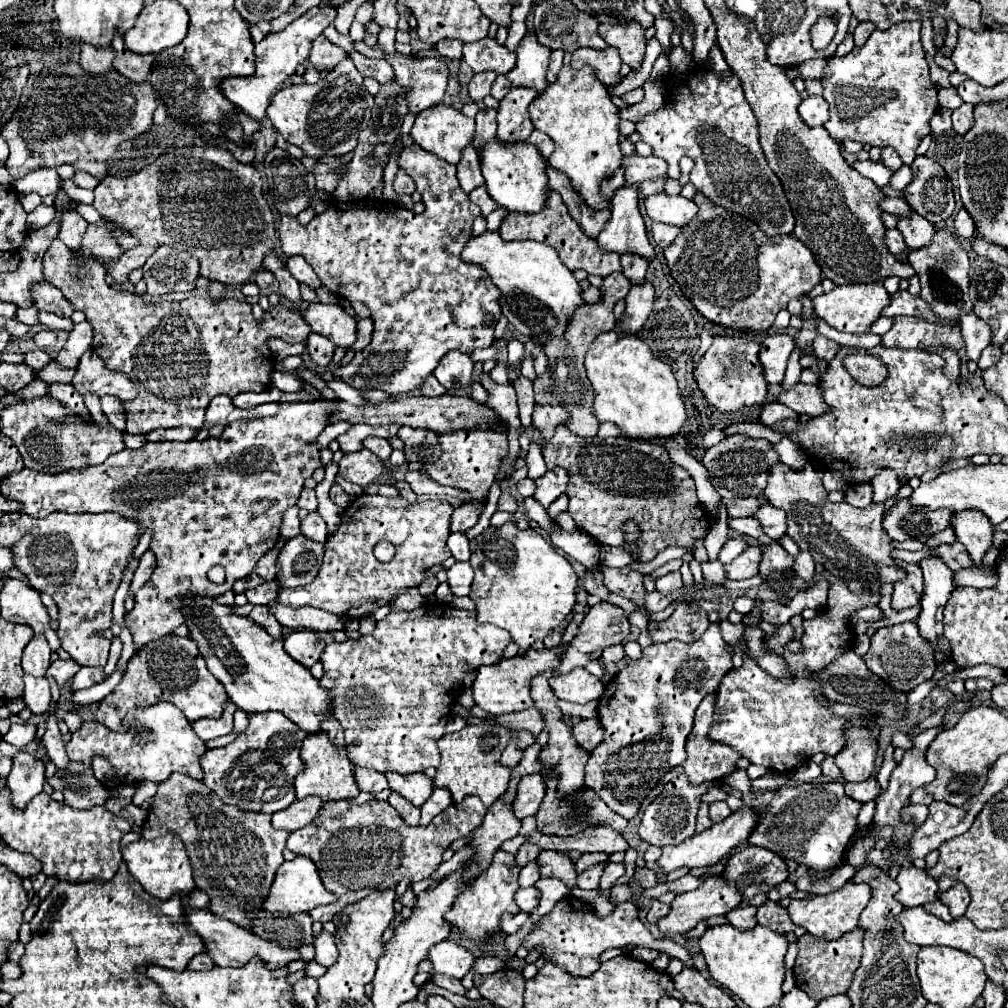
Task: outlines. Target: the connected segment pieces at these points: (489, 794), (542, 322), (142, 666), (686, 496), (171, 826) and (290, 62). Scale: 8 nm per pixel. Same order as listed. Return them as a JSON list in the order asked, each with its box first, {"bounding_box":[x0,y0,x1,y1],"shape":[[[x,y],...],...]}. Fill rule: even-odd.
[{"bounding_box":[434,724,534,808],"shape":[[[476,724],[476,726],[464,726],[460,732],[454,734],[446,734],[442,736],[442,740],[438,742],[438,750],[442,754],[442,762],[438,766],[436,778],[434,778],[434,786],[436,788],[446,788],[452,794],[452,800],[458,804],[464,796],[476,794],[480,796],[482,804],[486,808],[492,806],[492,802],[496,798],[500,798],[506,788],[508,788],[508,780],[510,774],[504,766],[500,766],[500,756],[506,748],[506,740],[510,738],[518,738],[518,740],[528,740],[528,746],[534,744],[534,736],[528,730],[508,730],[504,726],[498,724]]]},{"bounding_box":[462,232,586,344],"shape":[[[484,232],[482,236],[472,236],[466,244],[466,248],[462,250],[462,260],[472,262],[472,264],[480,264],[488,276],[492,278],[492,282],[500,288],[502,298],[500,298],[500,306],[502,306],[502,314],[508,318],[508,322],[526,338],[530,338],[534,344],[548,344],[548,340],[560,338],[564,336],[564,328],[568,326],[568,320],[572,320],[572,316],[576,314],[576,308],[580,308],[580,304],[586,304],[582,298],[582,288],[578,284],[578,280],[574,278],[574,274],[560,262],[558,254],[554,248],[550,248],[548,244],[540,244],[540,242],[530,242],[530,240],[516,240],[516,242],[504,242],[498,232]]]},{"bounding_box":[96,634,228,730],"shape":[[[168,634],[160,640],[152,640],[142,646],[128,662],[128,670],[122,682],[108,694],[98,708],[96,720],[102,722],[110,730],[120,730],[122,718],[134,706],[148,706],[160,700],[172,702],[178,706],[184,716],[194,722],[200,718],[216,718],[222,716],[224,704],[228,702],[228,694],[224,686],[208,672],[204,658],[200,656],[196,642],[192,638],[182,638],[176,634]]]},{"bounding_box":[518,424,710,562],"shape":[[[560,424],[548,444],[540,440],[540,432],[536,432],[536,426],[520,426],[518,434],[526,434],[530,442],[536,442],[542,448],[542,454],[546,458],[546,466],[564,466],[570,482],[566,488],[566,496],[570,498],[570,516],[576,522],[578,530],[590,534],[596,542],[606,546],[620,546],[638,562],[650,562],[656,558],[658,552],[662,552],[668,546],[682,546],[688,552],[696,550],[696,542],[704,542],[706,534],[710,532],[710,520],[700,508],[700,502],[696,498],[696,488],[692,476],[678,464],[672,462],[666,448],[658,442],[642,442],[642,440],[630,440],[630,438],[578,438],[572,434],[564,424]],[[632,520],[640,528],[640,536],[634,542],[626,540],[624,524]]]},{"bounding_box":[142,774,288,928],"shape":[[[172,774],[160,782],[144,822],[142,838],[154,840],[154,836],[164,836],[164,832],[176,832],[184,840],[196,886],[210,896],[208,910],[244,928],[244,910],[262,908],[276,868],[284,862],[282,850],[288,832],[274,830],[268,814],[244,812],[224,804],[202,780],[184,774]]]},{"bounding_box":[222,6,336,122],"shape":[[[316,6],[316,8],[310,8],[304,16],[300,16],[298,20],[294,20],[288,28],[284,28],[282,32],[274,32],[274,34],[268,34],[262,42],[256,44],[256,72],[248,78],[226,78],[222,82],[222,92],[224,96],[242,108],[244,114],[252,116],[256,122],[262,122],[268,114],[266,114],[266,108],[270,104],[270,98],[272,94],[280,88],[280,84],[284,80],[288,80],[294,72],[296,72],[296,66],[306,62],[308,60],[308,52],[312,48],[312,40],[316,36],[320,36],[324,32],[324,28],[328,28],[336,18],[336,8],[332,6]]]}]

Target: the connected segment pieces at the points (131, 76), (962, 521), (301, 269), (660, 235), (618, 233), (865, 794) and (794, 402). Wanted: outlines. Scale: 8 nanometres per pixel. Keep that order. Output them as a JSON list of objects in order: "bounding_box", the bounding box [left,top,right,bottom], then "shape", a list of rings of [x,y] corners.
[{"bounding_box":[114,50,154,84],"shape":[[[122,50],[122,52],[116,52],[114,68],[116,68],[120,74],[128,76],[128,80],[132,80],[132,82],[138,84],[138,82],[148,80],[152,62],[154,62],[154,56],[140,56],[140,54]]]},{"bounding_box":[952,510,992,564],"shape":[[[966,510],[954,514],[952,526],[956,530],[958,542],[962,542],[972,558],[972,562],[980,564],[986,552],[992,548],[992,524],[978,510]]]},{"bounding_box":[286,256,322,290],"shape":[[[292,256],[292,258],[288,258],[286,268],[290,270],[290,274],[292,274],[298,282],[308,284],[308,286],[314,288],[314,290],[322,286],[322,284],[320,284],[320,278],[316,276],[316,272],[312,270],[312,266],[310,266],[302,256]]]},{"bounding_box":[652,222,680,248],"shape":[[[660,222],[652,224],[652,238],[654,238],[658,248],[668,248],[676,240],[678,232],[680,232],[680,228],[676,228],[676,226],[660,224]]]},{"bounding_box":[596,186,654,258],"shape":[[[638,186],[618,188],[612,196],[612,216],[606,228],[596,238],[602,252],[616,254],[638,254],[642,258],[652,258],[654,248],[650,246],[644,220],[638,212]]]},{"bounding_box":[844,778,878,802],"shape":[[[868,778],[868,780],[864,780],[864,782],[860,782],[860,784],[844,784],[844,792],[846,792],[846,796],[850,796],[852,800],[858,800],[858,802],[870,802],[870,800],[874,800],[876,796],[878,796],[878,782],[876,782],[876,778]]]},{"bounding_box":[778,384,828,418],"shape":[[[796,384],[790,392],[780,392],[778,402],[782,402],[784,406],[792,408],[798,414],[806,414],[810,418],[820,416],[824,412],[828,412],[828,406],[822,398],[820,386],[818,384]]]}]

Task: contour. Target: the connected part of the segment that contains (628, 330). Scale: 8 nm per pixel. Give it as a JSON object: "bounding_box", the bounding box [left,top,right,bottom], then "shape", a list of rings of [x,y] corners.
{"bounding_box":[618,284,654,336],"shape":[[[632,284],[626,300],[626,310],[622,318],[618,320],[618,336],[628,336],[628,334],[638,334],[638,330],[644,326],[646,318],[652,312],[654,304],[654,288],[652,284]]]}

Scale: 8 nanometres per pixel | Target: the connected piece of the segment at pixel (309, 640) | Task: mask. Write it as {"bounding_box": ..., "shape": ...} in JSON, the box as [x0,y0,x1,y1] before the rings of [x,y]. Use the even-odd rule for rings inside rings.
{"bounding_box":[284,630,326,668],"shape":[[[304,630],[292,632],[290,636],[284,638],[286,652],[306,668],[312,668],[320,660],[320,654],[322,654],[324,646],[326,646],[324,640],[320,640],[312,632],[304,632]]]}

